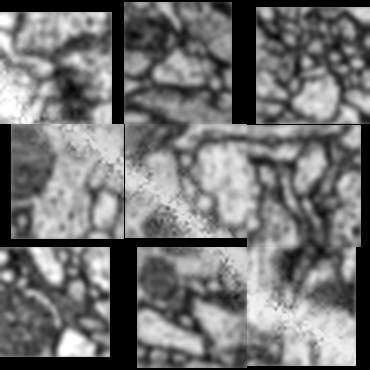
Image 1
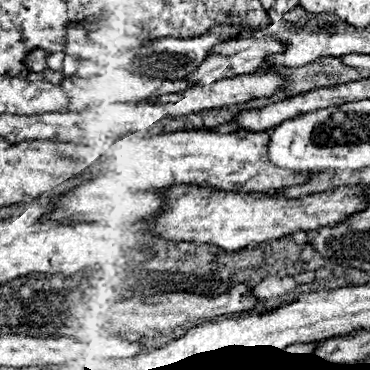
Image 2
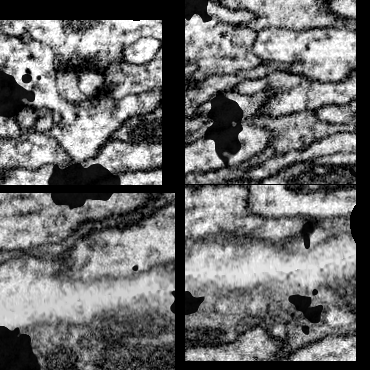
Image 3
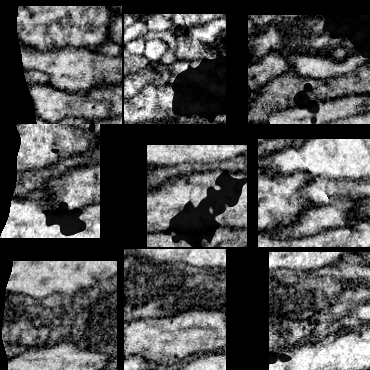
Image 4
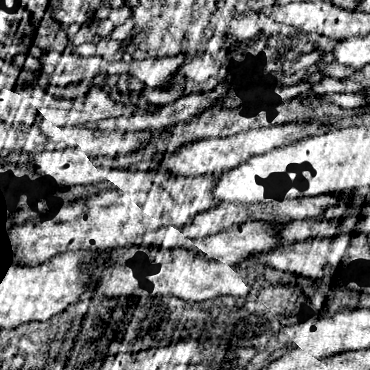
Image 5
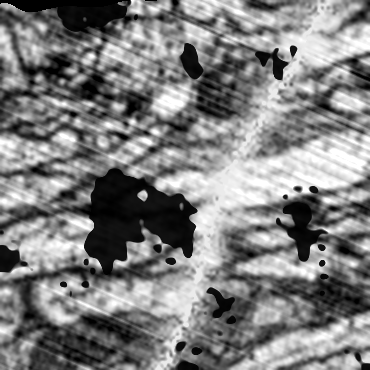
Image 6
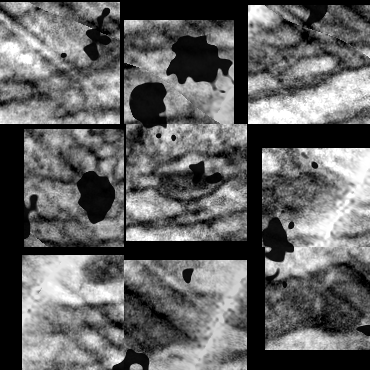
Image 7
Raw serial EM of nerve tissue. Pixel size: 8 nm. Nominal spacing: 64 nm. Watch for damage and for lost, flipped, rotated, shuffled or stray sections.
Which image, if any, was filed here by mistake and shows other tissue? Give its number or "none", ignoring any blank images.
1

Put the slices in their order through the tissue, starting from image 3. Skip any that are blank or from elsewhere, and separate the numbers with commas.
3, 2, 7, 4, 5, 6

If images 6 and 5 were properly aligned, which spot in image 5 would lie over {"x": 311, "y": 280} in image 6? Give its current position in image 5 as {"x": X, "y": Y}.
{"x": 314, "y": 276}

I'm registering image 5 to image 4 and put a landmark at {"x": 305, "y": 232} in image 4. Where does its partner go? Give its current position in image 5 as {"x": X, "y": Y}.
{"x": 232, "y": 228}

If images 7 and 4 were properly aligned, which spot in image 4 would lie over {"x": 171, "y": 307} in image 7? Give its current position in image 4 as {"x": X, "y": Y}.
{"x": 182, "y": 279}

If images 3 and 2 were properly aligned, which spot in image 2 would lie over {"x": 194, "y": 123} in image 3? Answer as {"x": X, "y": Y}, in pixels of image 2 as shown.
{"x": 198, "y": 78}

